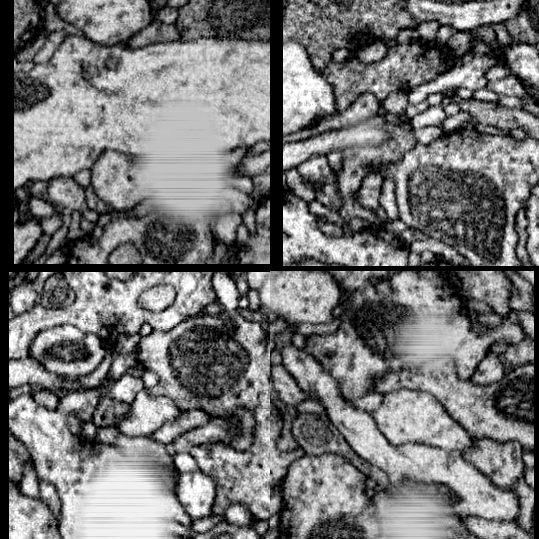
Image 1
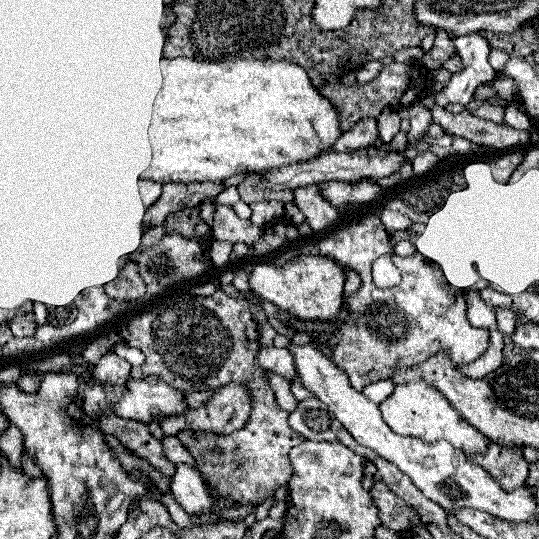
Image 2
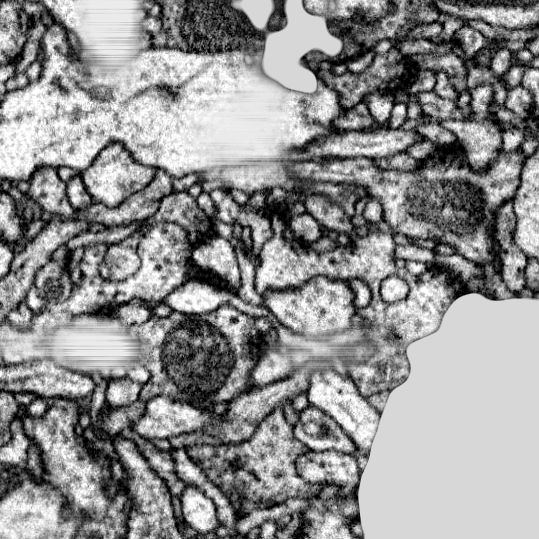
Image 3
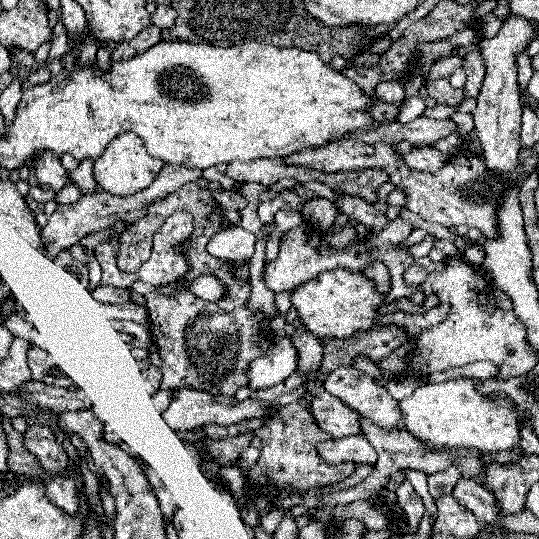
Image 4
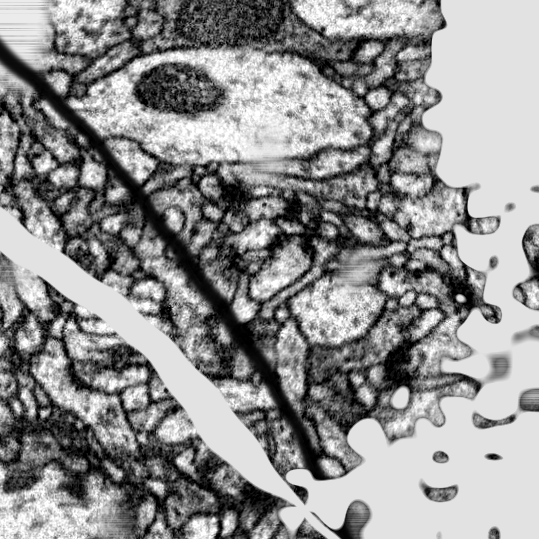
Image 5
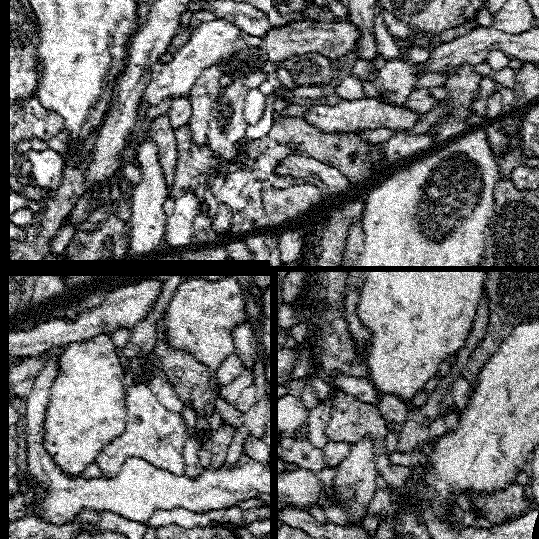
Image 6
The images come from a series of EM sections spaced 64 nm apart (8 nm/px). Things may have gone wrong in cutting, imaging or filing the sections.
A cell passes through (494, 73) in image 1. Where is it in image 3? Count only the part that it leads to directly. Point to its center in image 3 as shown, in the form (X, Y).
(515, 76)

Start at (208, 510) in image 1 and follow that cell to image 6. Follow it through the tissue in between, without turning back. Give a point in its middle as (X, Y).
(47, 170)

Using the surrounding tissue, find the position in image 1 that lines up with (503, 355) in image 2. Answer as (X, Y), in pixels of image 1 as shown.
(503, 368)

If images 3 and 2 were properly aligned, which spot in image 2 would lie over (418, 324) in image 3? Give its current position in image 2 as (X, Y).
(413, 311)

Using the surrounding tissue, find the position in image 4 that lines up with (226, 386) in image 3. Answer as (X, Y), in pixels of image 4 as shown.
(240, 376)

